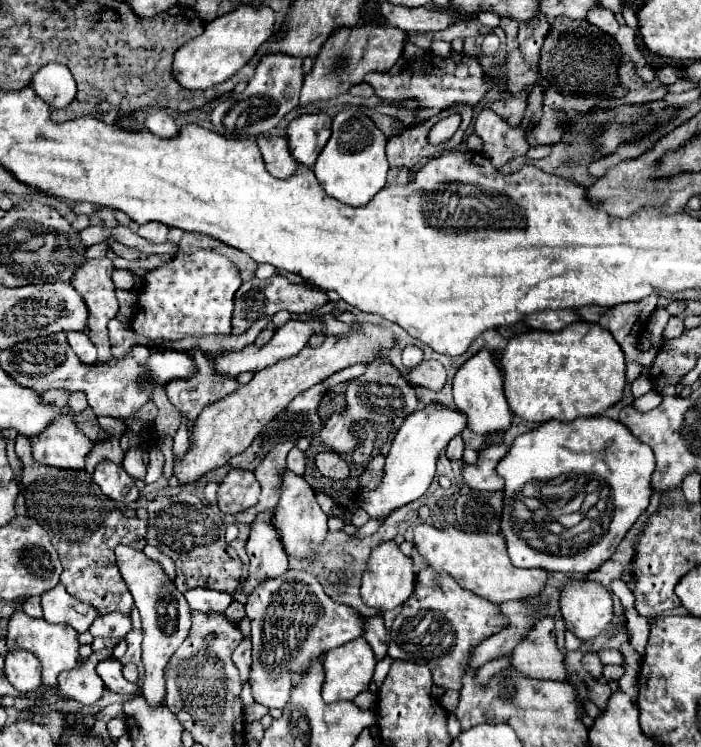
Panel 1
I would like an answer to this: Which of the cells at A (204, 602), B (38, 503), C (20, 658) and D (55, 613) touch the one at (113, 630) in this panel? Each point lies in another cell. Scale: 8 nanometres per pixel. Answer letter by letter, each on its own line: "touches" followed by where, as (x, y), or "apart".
A: apart
B: touches (116, 611)
C: apart
D: touches (93, 621)

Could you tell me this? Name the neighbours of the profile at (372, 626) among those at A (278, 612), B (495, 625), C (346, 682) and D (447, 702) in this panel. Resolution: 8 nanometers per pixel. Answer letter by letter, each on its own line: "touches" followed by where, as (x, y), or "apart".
A: touches (364, 626)
B: touches (386, 641)
C: touches (370, 648)
D: apart

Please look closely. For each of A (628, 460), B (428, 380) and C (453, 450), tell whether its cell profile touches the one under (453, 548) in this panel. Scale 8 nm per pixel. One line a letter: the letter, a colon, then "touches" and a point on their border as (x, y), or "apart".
A: touches (511, 561)
B: apart
C: apart

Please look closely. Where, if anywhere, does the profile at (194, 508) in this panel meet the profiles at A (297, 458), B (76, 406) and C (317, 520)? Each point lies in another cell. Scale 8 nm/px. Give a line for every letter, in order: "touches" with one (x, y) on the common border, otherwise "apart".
A: apart
B: apart
C: apart

